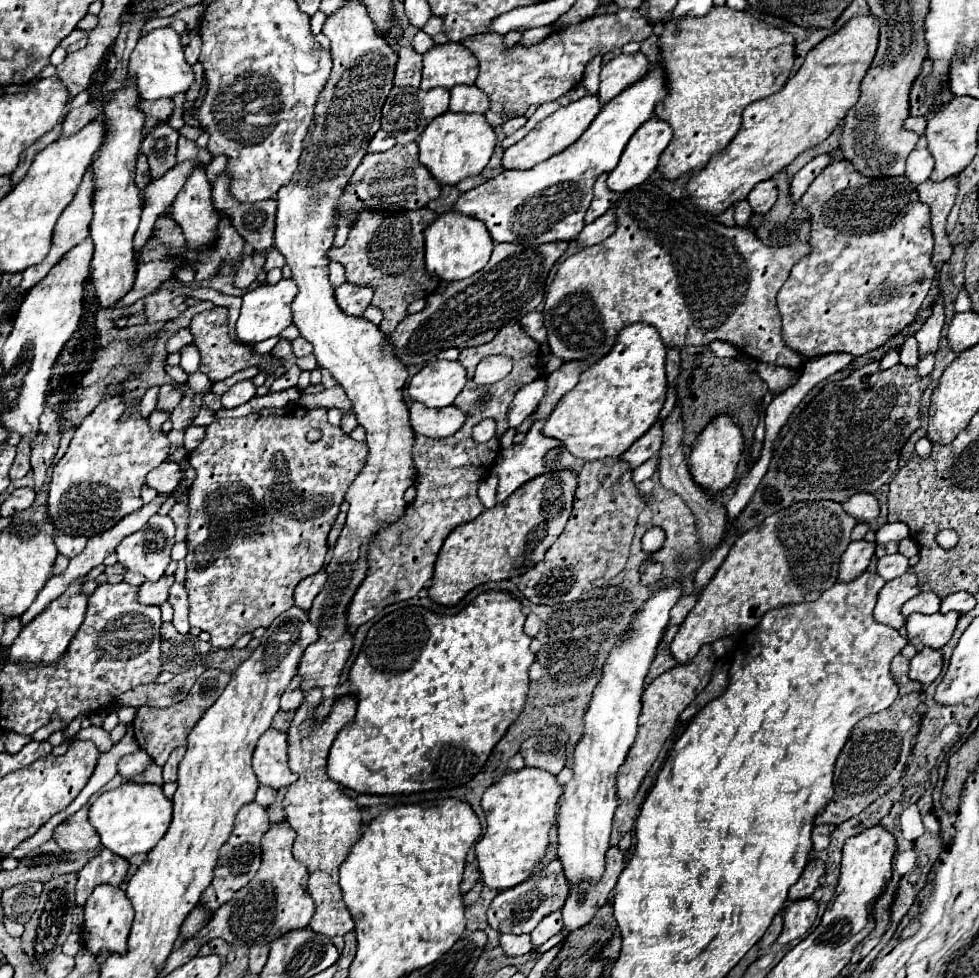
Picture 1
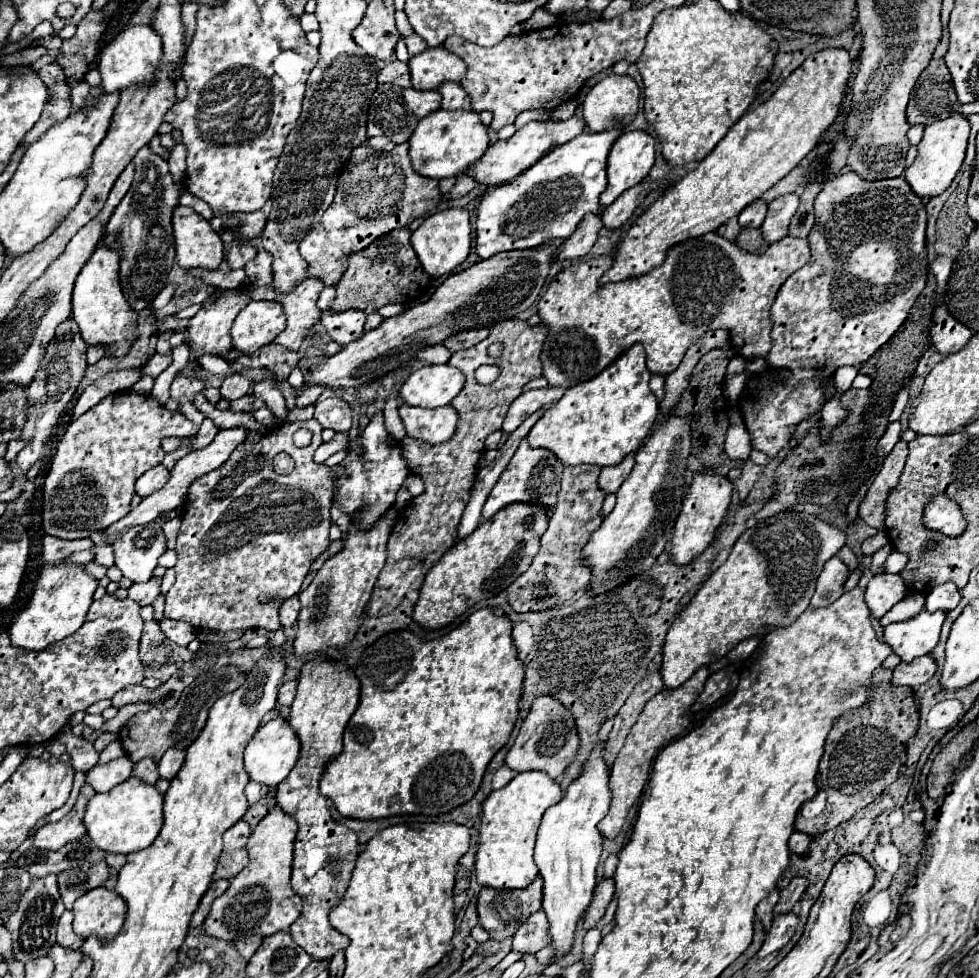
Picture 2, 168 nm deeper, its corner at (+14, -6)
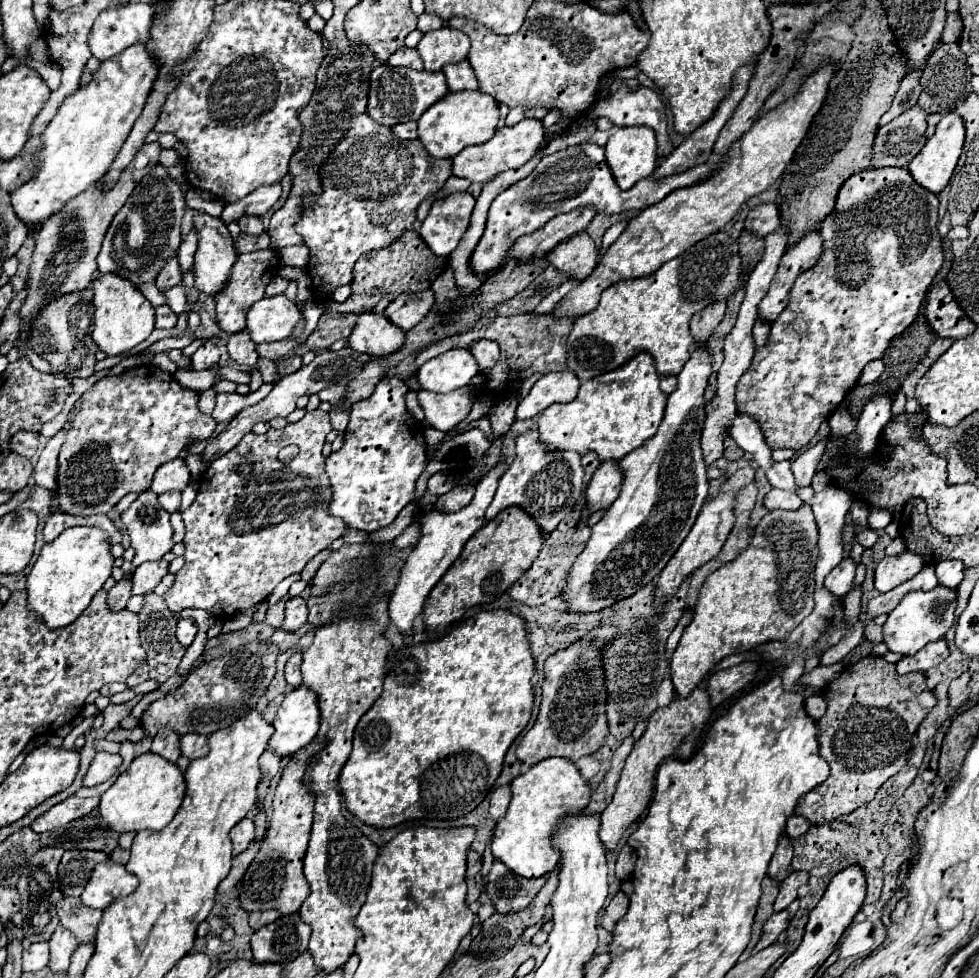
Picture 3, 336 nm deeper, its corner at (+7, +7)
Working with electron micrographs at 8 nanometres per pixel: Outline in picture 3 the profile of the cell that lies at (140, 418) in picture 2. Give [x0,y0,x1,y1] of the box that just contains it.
[60,365,216,515]

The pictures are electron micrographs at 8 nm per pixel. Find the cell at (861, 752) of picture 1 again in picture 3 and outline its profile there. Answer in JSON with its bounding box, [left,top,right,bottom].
[794,657,936,825]

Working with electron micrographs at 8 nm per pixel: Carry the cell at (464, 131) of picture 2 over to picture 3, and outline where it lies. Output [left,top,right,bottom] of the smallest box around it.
[418,91,500,159]

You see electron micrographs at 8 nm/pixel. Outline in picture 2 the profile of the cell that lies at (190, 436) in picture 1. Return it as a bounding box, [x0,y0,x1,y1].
[189,418,219,450]

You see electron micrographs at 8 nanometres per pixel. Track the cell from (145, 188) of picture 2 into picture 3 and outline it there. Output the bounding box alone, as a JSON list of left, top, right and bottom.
[98,165,184,285]

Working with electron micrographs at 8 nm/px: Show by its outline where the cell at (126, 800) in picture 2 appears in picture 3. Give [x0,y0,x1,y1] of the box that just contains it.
[100,751,186,833]

